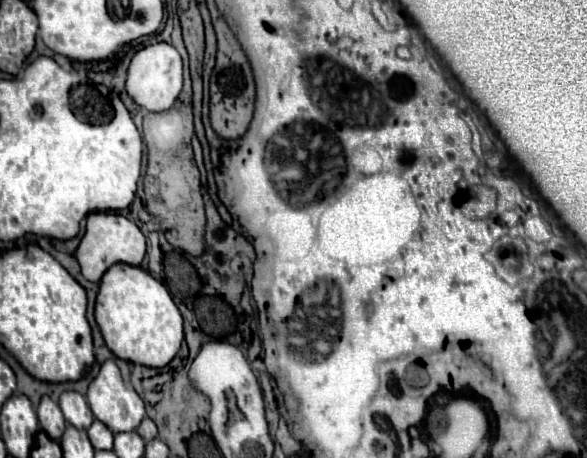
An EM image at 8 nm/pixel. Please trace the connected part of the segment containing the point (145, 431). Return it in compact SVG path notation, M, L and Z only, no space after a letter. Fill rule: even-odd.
M146 416L144 420L142 420L142 426L138 426L138 430L136 430L146 442L148 440L154 440L156 436L158 436L158 428L156 428L156 424Z

